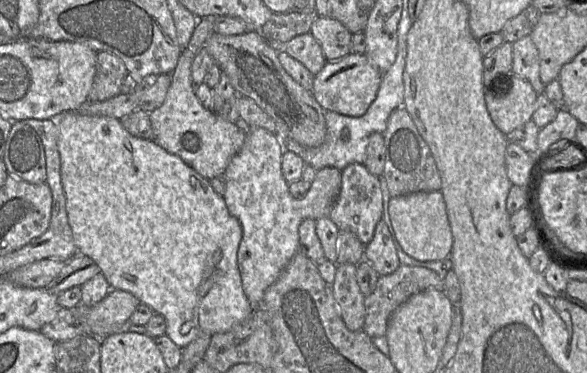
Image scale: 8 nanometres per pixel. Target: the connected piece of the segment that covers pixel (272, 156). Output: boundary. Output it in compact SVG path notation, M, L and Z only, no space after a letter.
M245 128L245 141L223 174L226 183L223 198L230 214L239 220L242 227L237 263L244 293L252 306L256 306L261 304L265 290L300 251L298 229L302 221L329 217L340 193L342 173L328 166L317 170L305 196L294 198L282 174L284 147L281 140L264 128Z

